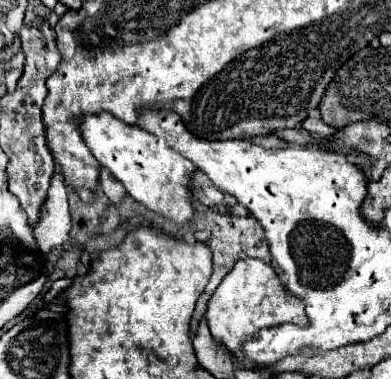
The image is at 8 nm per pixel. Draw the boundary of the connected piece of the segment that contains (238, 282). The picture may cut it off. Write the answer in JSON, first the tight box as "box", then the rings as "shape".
{"box":[206,259,306,357],"shape":[[[242,259],[234,265],[234,269],[222,279],[216,293],[208,301],[206,311],[208,327],[214,339],[222,341],[226,349],[238,357],[242,355],[240,347],[244,337],[256,335],[264,327],[276,327],[282,323],[306,323],[306,313],[302,301],[288,297],[284,291],[282,281],[278,279],[276,271],[264,263],[262,259]]]}

